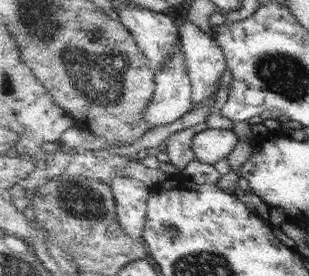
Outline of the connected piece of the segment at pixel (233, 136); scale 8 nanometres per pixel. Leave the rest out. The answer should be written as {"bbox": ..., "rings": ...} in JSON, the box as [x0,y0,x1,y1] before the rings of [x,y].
{"bbox":[192,129,241,165],"rings":[[[207,129],[195,135],[192,147],[197,160],[213,165],[219,159],[225,159],[231,155],[238,143],[241,134],[236,130]]]}

